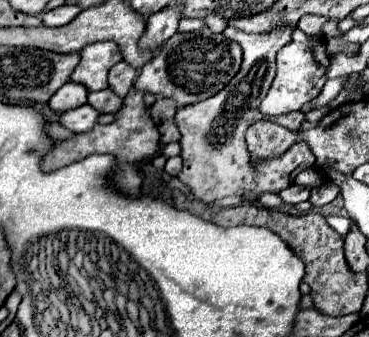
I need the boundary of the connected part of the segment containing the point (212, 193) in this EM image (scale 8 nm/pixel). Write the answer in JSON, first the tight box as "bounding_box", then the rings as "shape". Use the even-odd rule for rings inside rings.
{"bounding_box":[176,27,315,205],"shape":[[[226,27],[224,35],[232,41],[238,41],[244,49],[244,61],[236,77],[228,83],[226,89],[214,97],[186,105],[176,113],[176,125],[182,133],[182,159],[184,167],[178,173],[178,179],[192,191],[196,199],[206,205],[212,205],[216,199],[224,197],[242,197],[258,199],[262,193],[278,193],[294,183],[298,174],[294,171],[301,165],[312,165],[315,156],[308,143],[296,141],[284,154],[252,165],[252,157],[246,147],[244,131],[248,125],[262,119],[258,113],[258,101],[270,89],[270,83],[276,73],[276,53],[292,41],[290,27],[278,27],[268,33],[244,33],[236,27]],[[282,179],[282,181],[280,181]]]}

